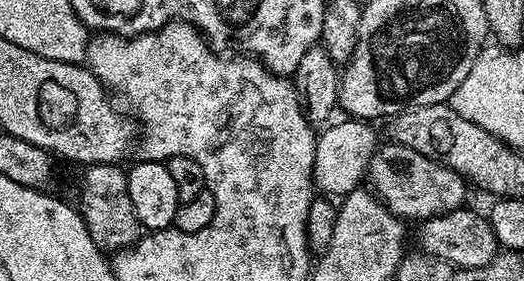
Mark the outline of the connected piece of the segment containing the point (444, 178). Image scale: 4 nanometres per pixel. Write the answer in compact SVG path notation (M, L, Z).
M388 141L387 146L380 145L367 164L366 181L376 198L395 215L396 218L426 220L436 218L438 214L447 214L458 210L467 198L468 185L465 179L448 166L435 162L413 148Z

